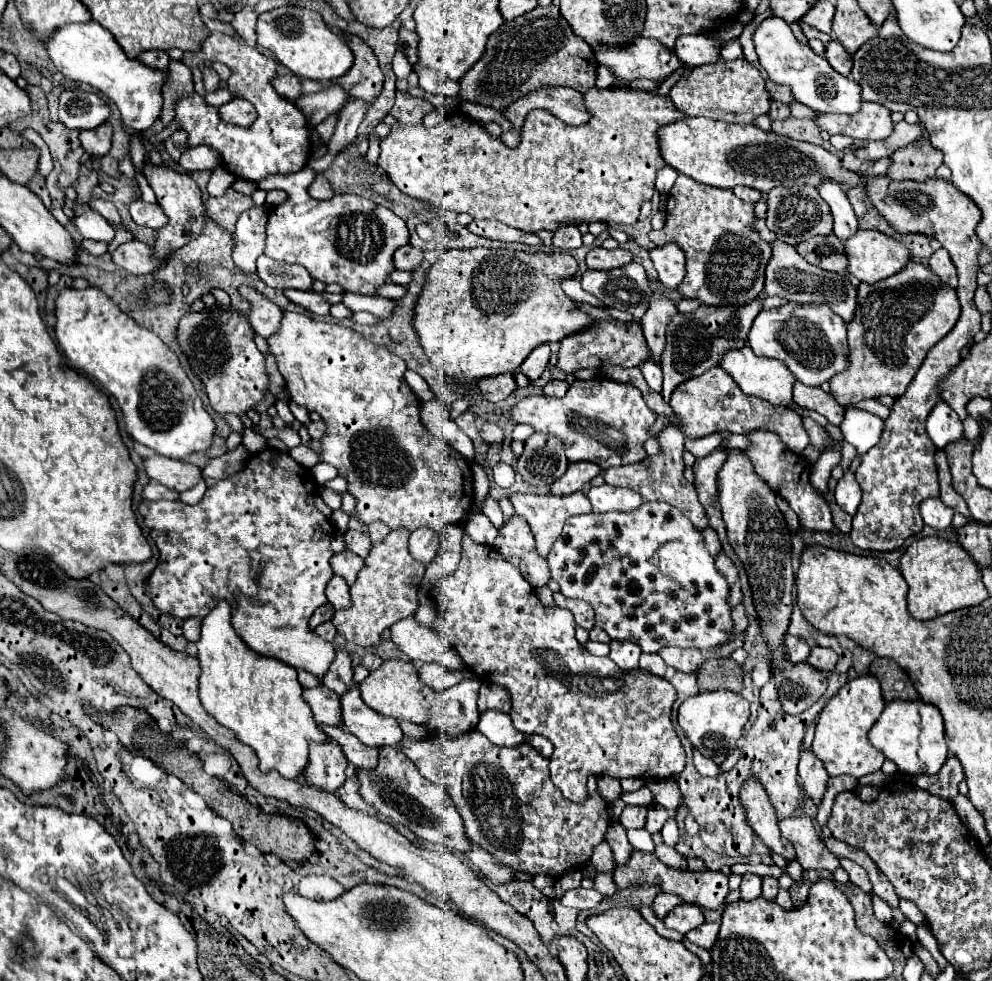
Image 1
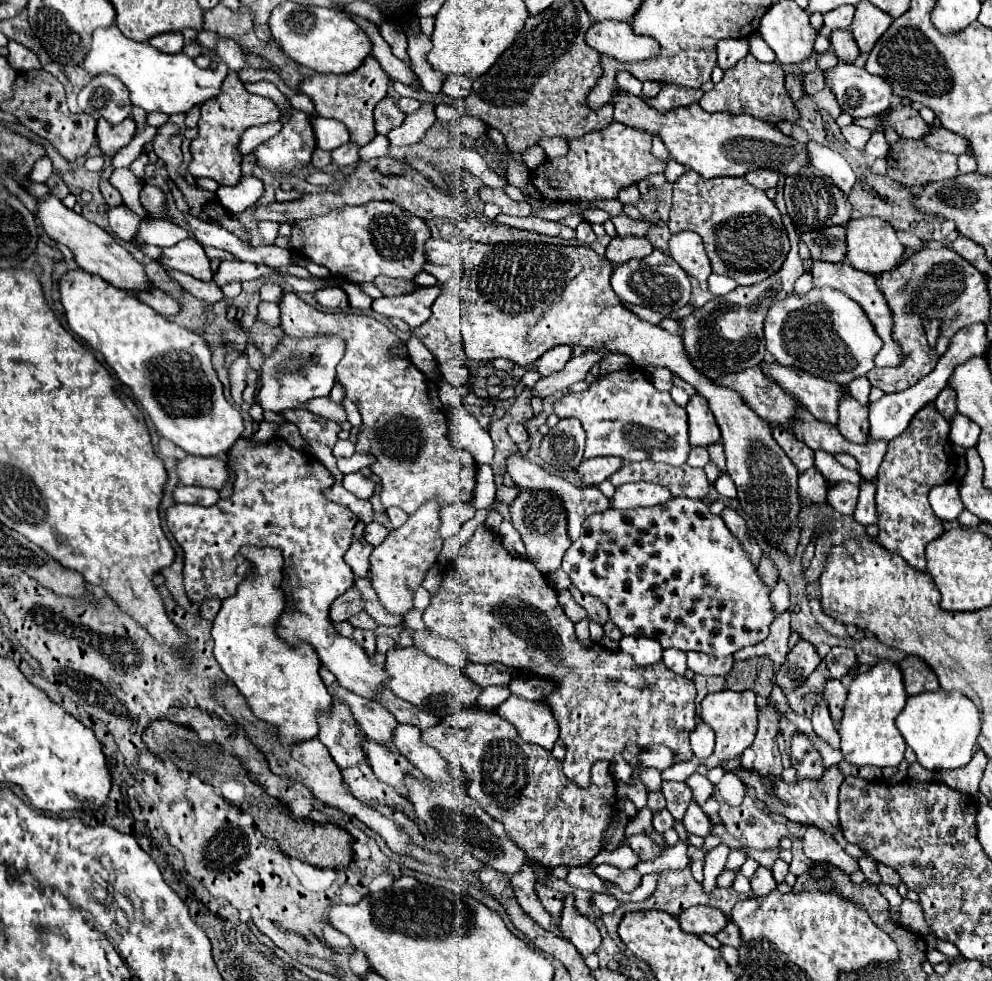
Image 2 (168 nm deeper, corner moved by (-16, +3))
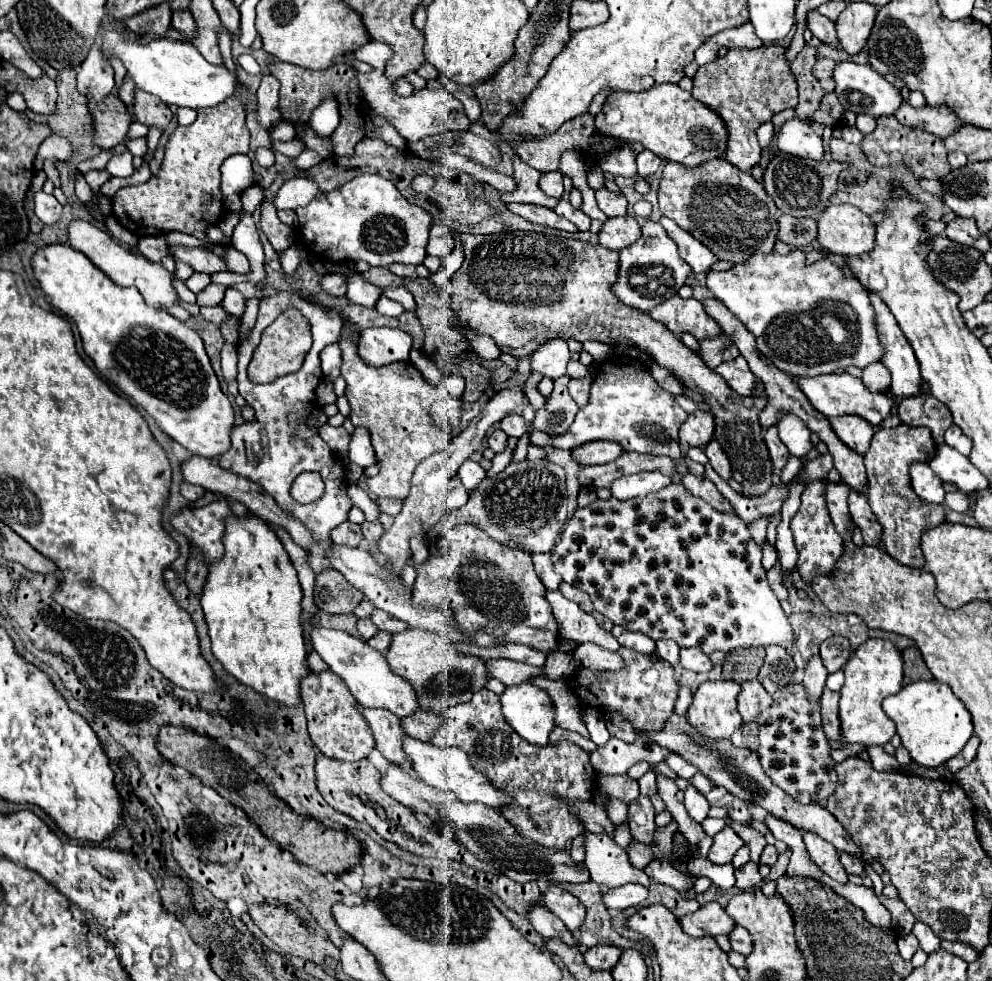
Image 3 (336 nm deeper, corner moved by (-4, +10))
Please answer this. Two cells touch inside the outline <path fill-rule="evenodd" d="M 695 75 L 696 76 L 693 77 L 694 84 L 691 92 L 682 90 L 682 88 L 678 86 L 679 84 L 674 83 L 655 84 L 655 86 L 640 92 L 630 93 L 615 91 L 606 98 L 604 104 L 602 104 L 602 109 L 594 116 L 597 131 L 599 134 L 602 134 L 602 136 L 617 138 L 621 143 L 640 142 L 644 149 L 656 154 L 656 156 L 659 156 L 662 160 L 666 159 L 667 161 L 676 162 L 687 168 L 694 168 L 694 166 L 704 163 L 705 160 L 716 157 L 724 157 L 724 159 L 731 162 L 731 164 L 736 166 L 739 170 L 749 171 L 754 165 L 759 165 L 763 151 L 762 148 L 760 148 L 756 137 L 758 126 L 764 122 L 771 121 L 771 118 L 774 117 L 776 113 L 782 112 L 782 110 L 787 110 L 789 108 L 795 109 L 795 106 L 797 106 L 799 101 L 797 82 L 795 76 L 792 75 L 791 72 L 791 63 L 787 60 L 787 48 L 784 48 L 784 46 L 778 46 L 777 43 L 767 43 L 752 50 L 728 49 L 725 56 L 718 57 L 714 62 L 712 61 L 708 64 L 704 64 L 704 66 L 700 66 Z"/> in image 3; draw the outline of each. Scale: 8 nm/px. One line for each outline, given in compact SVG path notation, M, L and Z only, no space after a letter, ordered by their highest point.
M767 43L752 50L728 49L725 56L700 66L695 75L691 96L716 112L721 118L721 123L727 128L727 148L724 151L724 159L739 170L749 171L754 165L759 165L763 151L756 137L758 126L771 121L771 118L782 110L795 109L799 101L797 82L791 72L791 63L787 60L787 48L778 46L777 43Z
M655 84L647 90L632 93L615 91L594 116L597 131L602 136L617 138L621 143L640 142L644 149L662 160L687 168L694 168L709 158L723 157L728 132L720 116L678 85Z

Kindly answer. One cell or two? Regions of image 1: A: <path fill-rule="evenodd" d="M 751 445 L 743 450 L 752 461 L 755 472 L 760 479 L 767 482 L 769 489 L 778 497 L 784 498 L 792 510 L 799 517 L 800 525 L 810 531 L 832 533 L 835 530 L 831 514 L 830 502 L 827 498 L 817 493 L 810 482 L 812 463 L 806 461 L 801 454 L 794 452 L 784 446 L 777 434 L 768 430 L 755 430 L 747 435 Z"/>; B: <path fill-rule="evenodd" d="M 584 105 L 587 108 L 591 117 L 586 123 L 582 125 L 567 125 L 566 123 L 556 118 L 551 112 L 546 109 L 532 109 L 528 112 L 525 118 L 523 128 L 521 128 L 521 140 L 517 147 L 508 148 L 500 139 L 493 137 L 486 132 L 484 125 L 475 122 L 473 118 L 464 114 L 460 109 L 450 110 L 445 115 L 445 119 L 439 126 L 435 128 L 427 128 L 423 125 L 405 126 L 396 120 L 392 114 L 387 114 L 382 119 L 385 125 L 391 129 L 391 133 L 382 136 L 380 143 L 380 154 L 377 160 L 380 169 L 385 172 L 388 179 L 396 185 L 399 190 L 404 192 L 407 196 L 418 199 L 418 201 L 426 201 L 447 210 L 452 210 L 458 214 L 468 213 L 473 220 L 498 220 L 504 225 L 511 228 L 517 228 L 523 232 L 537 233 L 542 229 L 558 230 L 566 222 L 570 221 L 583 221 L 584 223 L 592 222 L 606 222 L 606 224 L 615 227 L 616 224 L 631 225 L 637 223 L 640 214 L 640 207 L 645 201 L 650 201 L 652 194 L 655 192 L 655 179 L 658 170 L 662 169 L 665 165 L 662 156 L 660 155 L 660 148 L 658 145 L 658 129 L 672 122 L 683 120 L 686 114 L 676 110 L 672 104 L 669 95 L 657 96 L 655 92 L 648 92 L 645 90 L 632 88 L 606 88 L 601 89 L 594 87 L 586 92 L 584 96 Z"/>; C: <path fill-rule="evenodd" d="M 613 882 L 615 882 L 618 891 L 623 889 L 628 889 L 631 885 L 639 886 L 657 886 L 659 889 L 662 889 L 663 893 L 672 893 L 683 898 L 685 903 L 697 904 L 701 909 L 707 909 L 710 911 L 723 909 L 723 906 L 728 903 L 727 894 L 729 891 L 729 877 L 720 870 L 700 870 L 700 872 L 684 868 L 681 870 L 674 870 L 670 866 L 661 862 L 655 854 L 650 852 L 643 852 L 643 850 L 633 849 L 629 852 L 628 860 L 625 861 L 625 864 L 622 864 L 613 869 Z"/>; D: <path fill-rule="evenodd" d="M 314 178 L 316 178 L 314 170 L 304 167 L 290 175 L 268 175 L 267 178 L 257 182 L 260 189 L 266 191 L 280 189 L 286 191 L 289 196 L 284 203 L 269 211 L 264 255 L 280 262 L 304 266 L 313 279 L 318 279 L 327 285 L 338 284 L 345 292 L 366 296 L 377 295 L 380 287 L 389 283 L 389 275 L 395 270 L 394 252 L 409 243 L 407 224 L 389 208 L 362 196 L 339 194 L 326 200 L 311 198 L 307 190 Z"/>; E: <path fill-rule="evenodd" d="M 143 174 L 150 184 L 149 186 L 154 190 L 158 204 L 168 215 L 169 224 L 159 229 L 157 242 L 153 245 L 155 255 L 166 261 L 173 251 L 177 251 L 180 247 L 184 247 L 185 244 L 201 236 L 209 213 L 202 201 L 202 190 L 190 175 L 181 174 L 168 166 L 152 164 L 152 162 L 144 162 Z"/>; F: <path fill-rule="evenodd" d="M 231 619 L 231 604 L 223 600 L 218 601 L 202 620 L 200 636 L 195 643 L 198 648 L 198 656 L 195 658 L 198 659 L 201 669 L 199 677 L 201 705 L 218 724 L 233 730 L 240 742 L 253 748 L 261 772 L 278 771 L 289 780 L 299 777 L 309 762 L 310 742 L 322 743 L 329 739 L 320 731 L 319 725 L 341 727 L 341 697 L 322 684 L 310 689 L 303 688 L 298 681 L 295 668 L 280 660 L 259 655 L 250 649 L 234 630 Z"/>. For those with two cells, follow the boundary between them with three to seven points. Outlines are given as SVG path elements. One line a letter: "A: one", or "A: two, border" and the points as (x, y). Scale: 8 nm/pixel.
A: one
B: one
C: one
D: one
E: one
F: two, border (305, 689), (302, 692), (303, 699), (308, 704), (313, 718), (319, 724)

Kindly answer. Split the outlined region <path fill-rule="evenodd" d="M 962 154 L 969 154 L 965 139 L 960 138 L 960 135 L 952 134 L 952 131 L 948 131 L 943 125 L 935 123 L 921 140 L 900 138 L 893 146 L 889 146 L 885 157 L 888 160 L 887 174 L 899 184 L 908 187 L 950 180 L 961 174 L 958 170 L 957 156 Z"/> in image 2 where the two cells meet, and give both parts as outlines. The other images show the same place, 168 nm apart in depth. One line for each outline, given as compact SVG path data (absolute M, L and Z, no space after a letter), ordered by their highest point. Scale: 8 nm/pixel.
M939 123L931 125L921 140L926 147L931 147L934 151L956 156L969 154L965 139L960 138L960 135L952 134L952 131L948 131Z
M900 138L893 146L889 146L885 158L888 160L889 177L908 187L950 180L961 174L958 170L956 155L934 151L931 147L926 147L922 140Z

